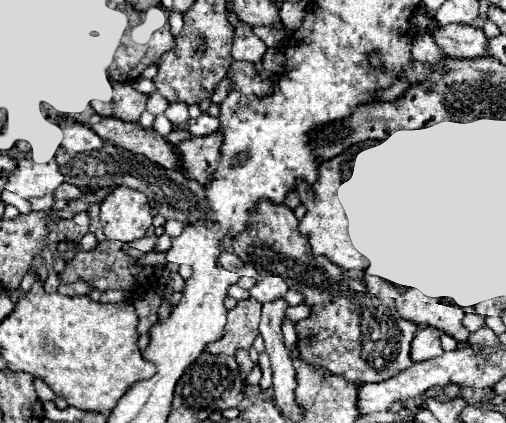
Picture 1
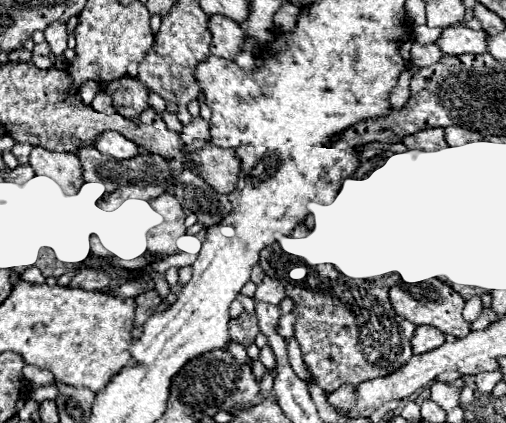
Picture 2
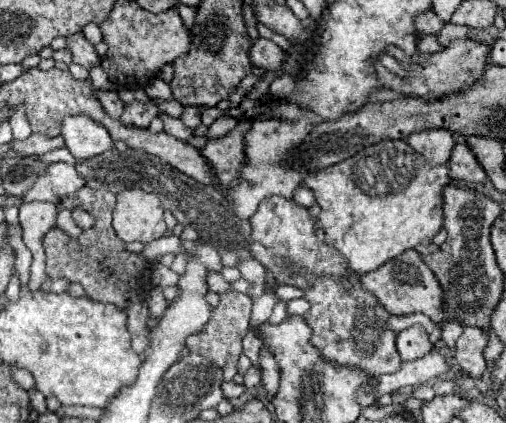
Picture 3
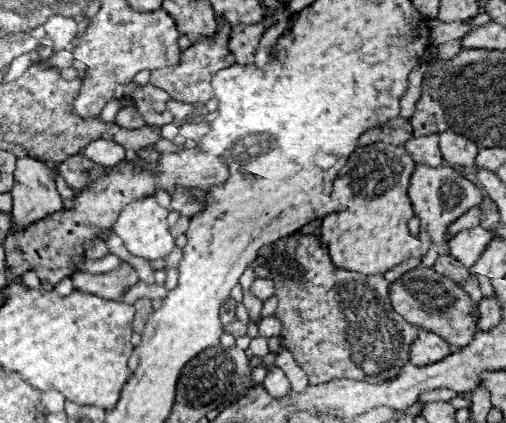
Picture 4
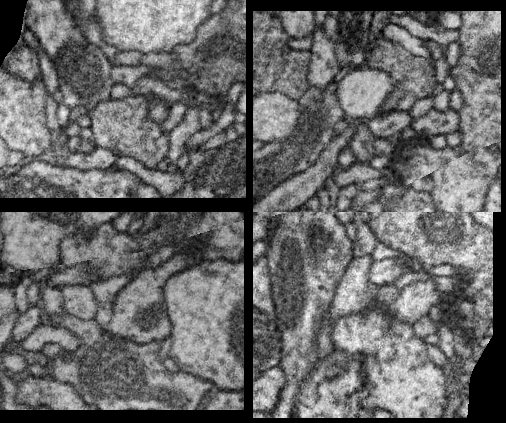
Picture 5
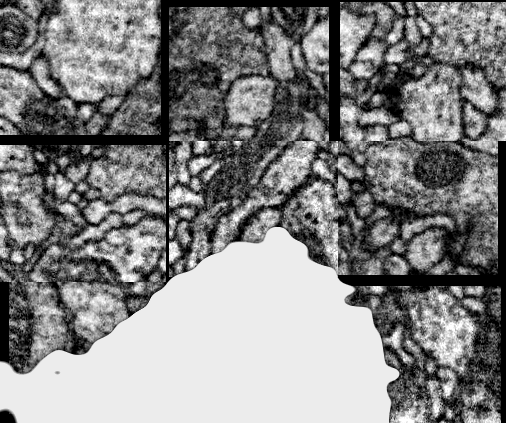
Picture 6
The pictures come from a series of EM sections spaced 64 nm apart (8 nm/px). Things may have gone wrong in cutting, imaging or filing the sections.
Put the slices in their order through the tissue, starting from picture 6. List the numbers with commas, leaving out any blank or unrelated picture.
6, 5, 3, 1, 2, 4

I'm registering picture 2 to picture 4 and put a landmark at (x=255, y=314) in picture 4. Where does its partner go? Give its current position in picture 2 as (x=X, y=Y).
(x=265, y=317)

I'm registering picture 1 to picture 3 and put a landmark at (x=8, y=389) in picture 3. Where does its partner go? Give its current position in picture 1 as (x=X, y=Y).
(x=21, y=393)

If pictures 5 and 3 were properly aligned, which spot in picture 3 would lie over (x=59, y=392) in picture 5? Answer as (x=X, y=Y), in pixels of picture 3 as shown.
(x=505, y=333)

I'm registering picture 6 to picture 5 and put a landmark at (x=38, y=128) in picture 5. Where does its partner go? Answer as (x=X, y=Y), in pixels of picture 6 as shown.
(x=42, y=208)

